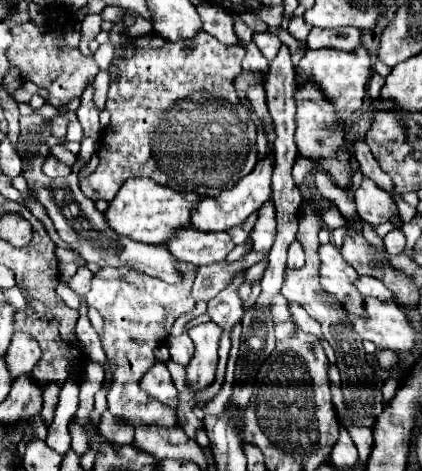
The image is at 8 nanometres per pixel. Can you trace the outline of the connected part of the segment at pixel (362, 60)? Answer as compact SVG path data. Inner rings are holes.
M361 46L355 52L341 52L331 48L307 50L295 72L297 72L297 86L307 82L317 84L321 92L325 92L325 98L333 104L333 108L337 108L337 120L345 120L351 116L351 112L355 112L363 104L365 82L371 72L371 62L369 54Z

